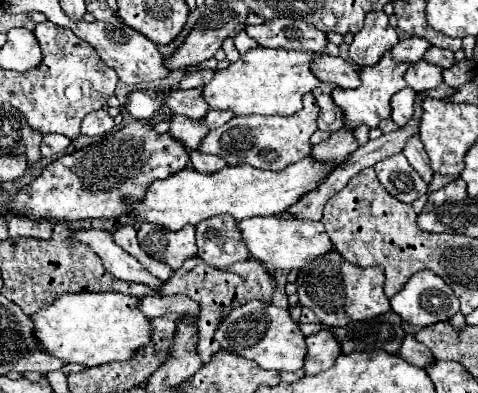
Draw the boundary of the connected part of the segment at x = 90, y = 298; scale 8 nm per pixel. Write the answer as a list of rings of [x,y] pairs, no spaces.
[[[120,292],[64,294],[48,308],[32,314],[30,320],[44,354],[90,368],[114,360],[130,360],[138,348],[150,342],[150,320],[136,306],[138,298]]]

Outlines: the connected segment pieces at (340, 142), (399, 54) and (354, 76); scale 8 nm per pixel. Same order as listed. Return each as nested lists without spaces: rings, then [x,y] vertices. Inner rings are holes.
[[[338,130],[338,132],[334,132],[328,140],[312,146],[310,158],[332,166],[332,164],[344,162],[356,148],[358,148],[358,142],[356,142],[354,134],[352,134],[352,132]]]
[[[406,38],[406,40],[400,40],[390,52],[392,52],[392,58],[396,58],[398,62],[410,62],[412,64],[412,62],[422,60],[428,46],[430,44],[422,38]]]
[[[314,54],[312,60],[312,72],[318,80],[332,82],[340,88],[356,88],[360,84],[356,68],[346,62],[340,56],[328,56],[328,54]]]

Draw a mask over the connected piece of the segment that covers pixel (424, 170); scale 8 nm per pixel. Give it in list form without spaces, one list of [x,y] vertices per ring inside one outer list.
[[[412,136],[412,140],[408,140],[408,144],[404,144],[404,152],[402,152],[408,162],[412,164],[412,168],[416,168],[416,172],[420,172],[420,176],[430,182],[432,178],[432,170],[430,170],[430,164],[428,164],[428,156],[422,148],[422,142],[420,142],[420,136]]]

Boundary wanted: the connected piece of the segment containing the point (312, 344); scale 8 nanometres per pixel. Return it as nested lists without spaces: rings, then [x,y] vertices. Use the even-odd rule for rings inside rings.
[[[326,330],[312,334],[306,338],[306,356],[304,356],[304,372],[318,374],[328,370],[340,354],[340,346],[334,336]]]

